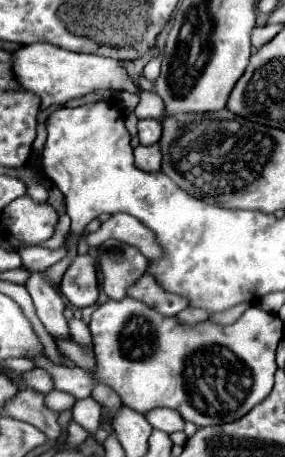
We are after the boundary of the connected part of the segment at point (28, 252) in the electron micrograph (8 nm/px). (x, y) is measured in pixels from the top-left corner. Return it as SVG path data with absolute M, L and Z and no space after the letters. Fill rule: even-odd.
M64 245L64 249L58 249L58 251L52 251L46 247L26 247L20 251L20 257L22 257L24 269L46 271L48 267L58 263L66 253L68 253L68 245Z

